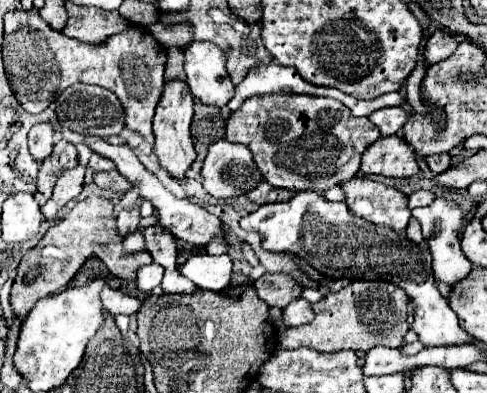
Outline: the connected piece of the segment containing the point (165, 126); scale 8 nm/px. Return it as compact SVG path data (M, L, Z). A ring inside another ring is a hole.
M171 81L165 85L163 97L157 105L155 117L153 117L153 135L155 135L155 155L159 159L159 165L173 177L173 179L185 179L185 173L191 169L197 153L191 141L191 117L193 117L193 95L189 91L187 83Z

